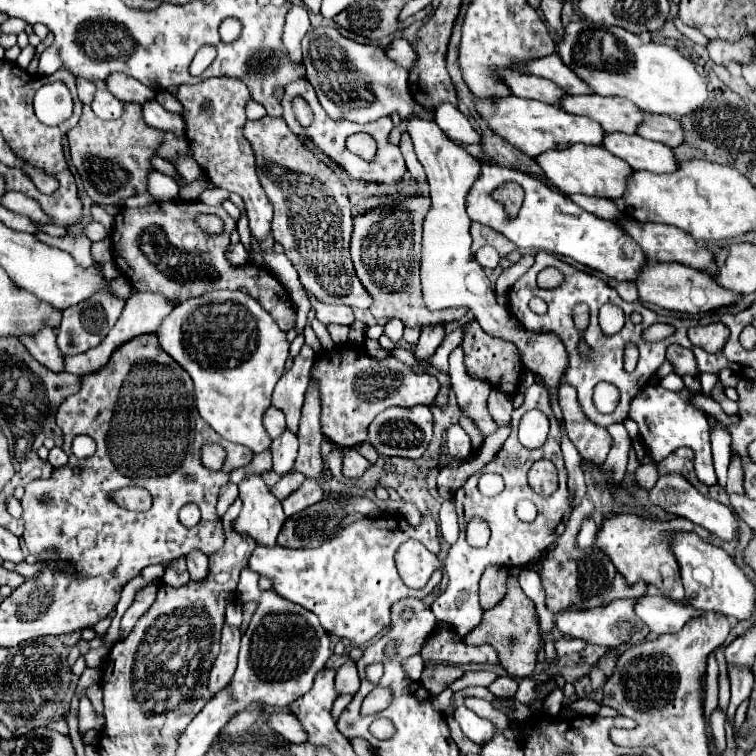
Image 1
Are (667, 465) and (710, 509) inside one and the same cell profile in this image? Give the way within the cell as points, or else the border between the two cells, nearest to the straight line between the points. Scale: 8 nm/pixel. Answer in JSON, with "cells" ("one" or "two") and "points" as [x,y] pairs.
{"cells":"two","points":[[660,476],[670,474],[681,475],[681,477],[686,477],[697,491],[707,494]]}

